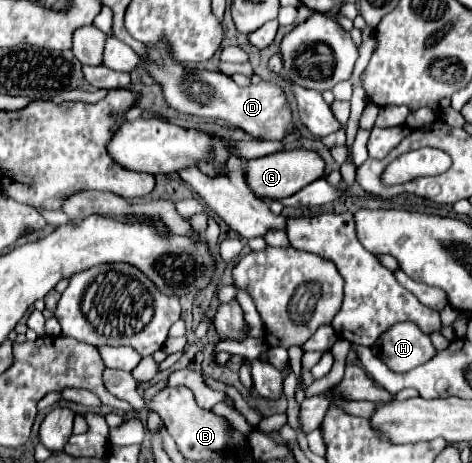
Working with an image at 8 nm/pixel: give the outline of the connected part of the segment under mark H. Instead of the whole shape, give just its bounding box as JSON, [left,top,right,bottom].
[371,323,437,373]

